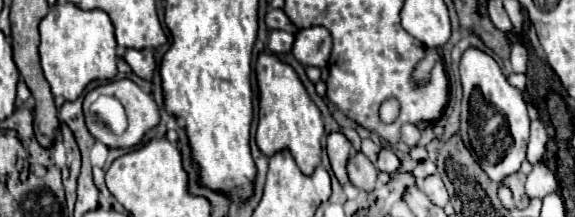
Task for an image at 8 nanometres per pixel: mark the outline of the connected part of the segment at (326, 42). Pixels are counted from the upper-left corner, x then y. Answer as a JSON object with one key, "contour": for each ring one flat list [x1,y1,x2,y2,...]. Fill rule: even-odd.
{"contour":[[310,26,298,30,294,36,292,54,306,66,324,68,332,52,332,36,324,26]]}

